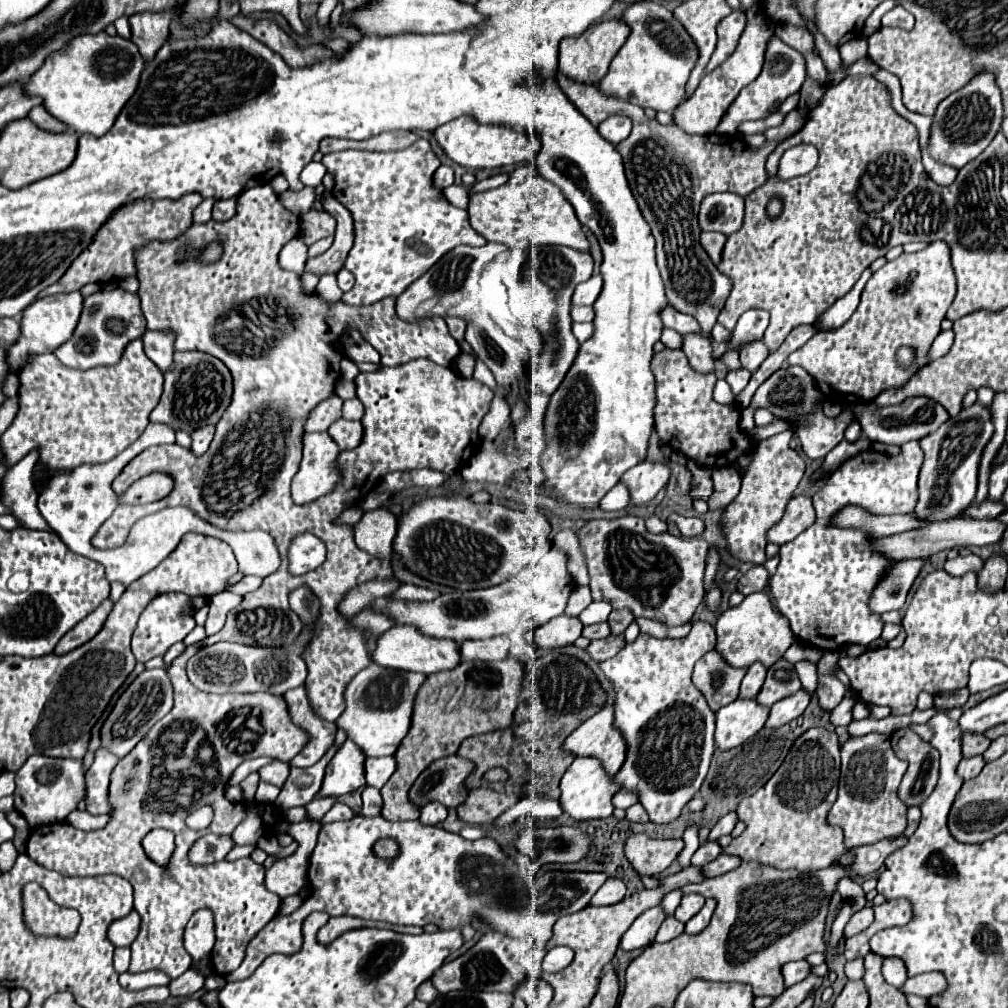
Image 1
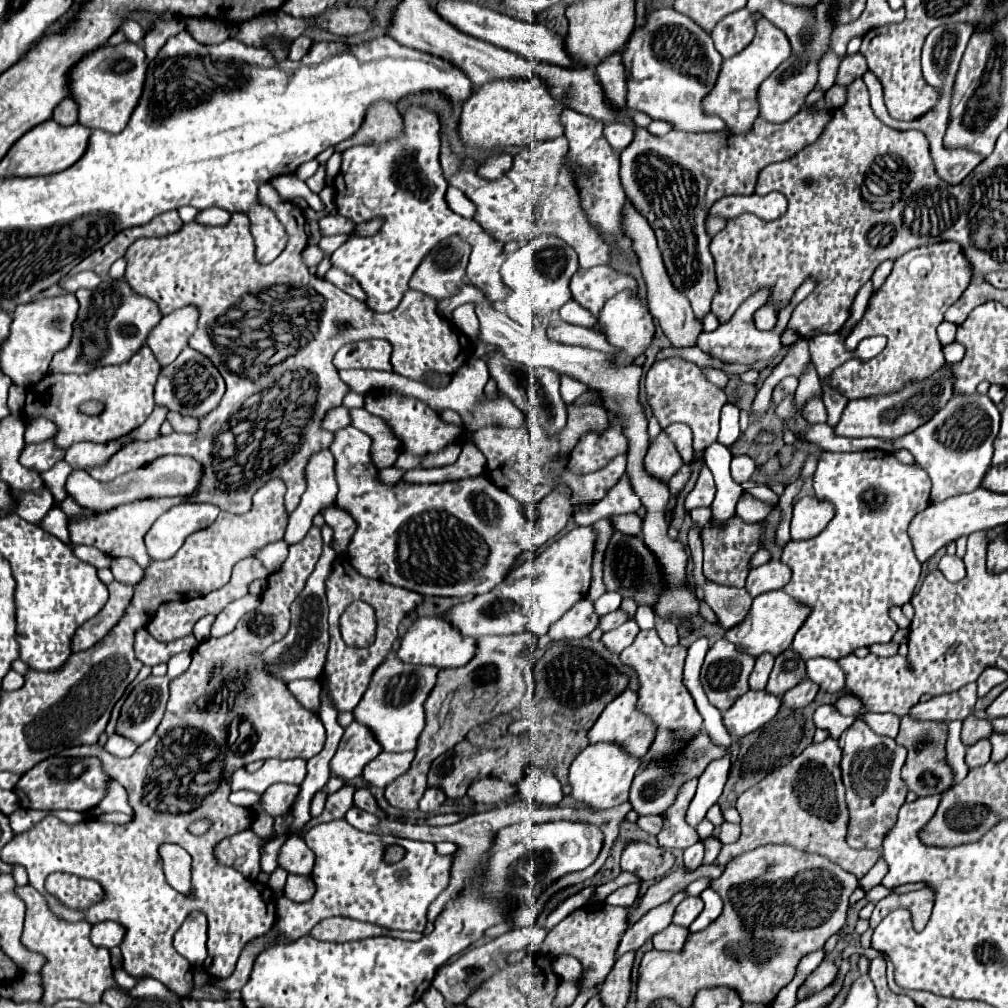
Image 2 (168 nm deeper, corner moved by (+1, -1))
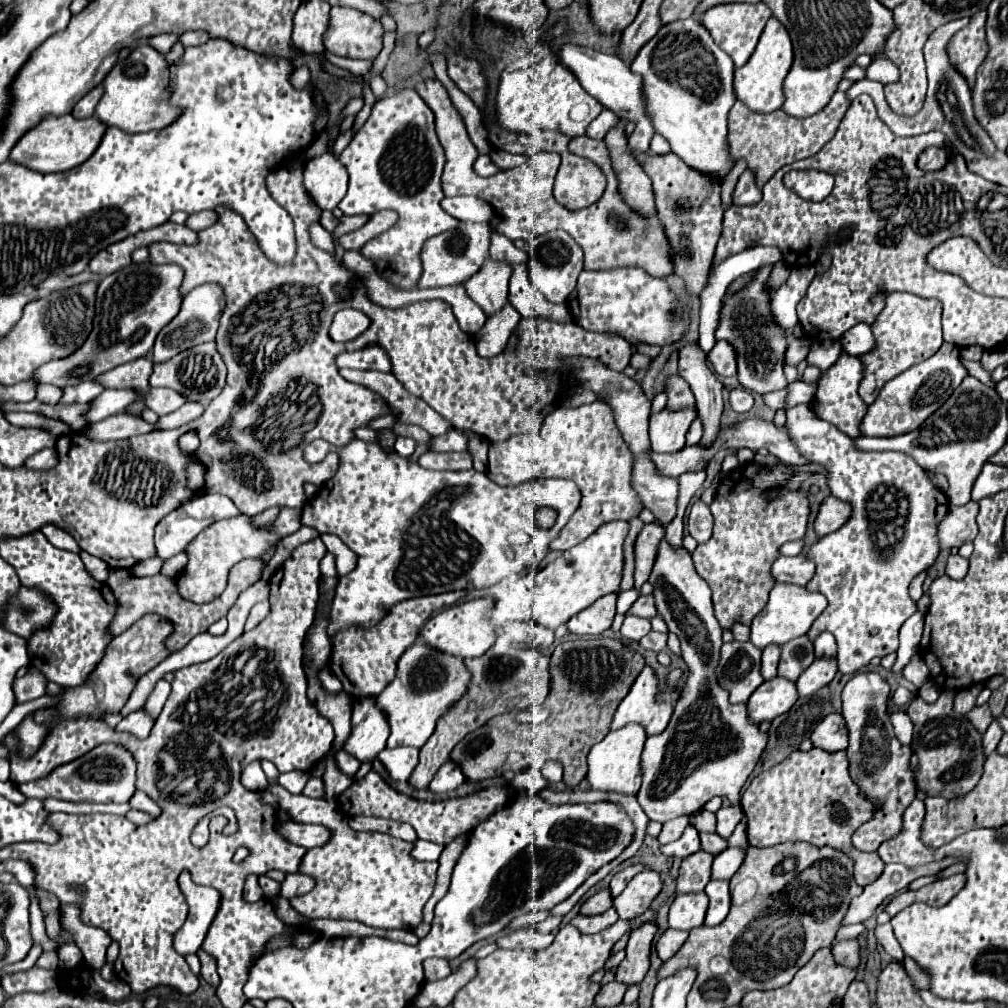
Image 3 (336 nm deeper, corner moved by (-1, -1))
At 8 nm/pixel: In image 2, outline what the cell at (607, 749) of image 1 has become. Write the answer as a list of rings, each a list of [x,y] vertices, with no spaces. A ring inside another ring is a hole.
[[[627,688],[611,704],[607,704],[595,726],[589,730],[589,742],[619,742],[627,752],[643,758],[653,742],[655,730],[653,722],[645,714],[637,712],[637,692]]]

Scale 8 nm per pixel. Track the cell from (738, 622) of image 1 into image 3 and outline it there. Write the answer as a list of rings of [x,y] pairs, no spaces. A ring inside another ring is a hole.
[[[775,584],[773,590],[769,592],[769,602],[767,606],[753,618],[751,622],[751,636],[749,640],[757,646],[757,648],[765,648],[769,644],[777,644],[783,646],[803,634],[807,634],[807,630],[811,628],[813,620],[827,608],[827,598],[823,594],[817,592],[807,592],[801,586],[793,586],[793,584]]]

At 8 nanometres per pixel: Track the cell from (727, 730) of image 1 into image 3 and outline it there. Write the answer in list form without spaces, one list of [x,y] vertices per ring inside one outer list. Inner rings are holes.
[[[773,678],[763,682],[747,700],[747,716],[751,724],[769,722],[785,712],[795,704],[797,690],[795,682],[787,682],[783,678]]]

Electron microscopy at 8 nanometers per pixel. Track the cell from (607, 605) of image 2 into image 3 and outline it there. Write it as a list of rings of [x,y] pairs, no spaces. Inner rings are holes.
[[[627,590],[627,592],[617,594],[617,614],[625,614],[627,608],[631,608],[635,598],[639,598],[637,590]]]

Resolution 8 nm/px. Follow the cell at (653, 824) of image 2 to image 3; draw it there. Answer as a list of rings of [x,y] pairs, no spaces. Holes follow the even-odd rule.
[[[679,816],[679,818],[675,818],[675,820],[665,822],[663,828],[661,828],[661,834],[657,836],[657,840],[659,840],[661,844],[667,844],[667,842],[671,842],[671,840],[677,840],[677,838],[683,834],[683,830],[685,830],[687,824],[689,824],[689,816]]]

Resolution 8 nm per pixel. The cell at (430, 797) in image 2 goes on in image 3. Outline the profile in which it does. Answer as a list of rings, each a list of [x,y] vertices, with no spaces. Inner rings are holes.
[[[445,762],[443,768],[439,768],[439,772],[435,774],[435,780],[429,784],[429,790],[435,794],[453,792],[455,788],[459,788],[463,784],[463,780],[465,780],[465,776],[459,772],[459,766]]]

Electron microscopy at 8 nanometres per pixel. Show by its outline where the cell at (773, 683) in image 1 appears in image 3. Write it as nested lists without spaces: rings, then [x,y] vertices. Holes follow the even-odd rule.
[[[805,636],[795,638],[781,648],[781,660],[779,660],[779,670],[777,670],[779,674],[777,676],[795,682],[801,676],[801,672],[811,664],[811,660],[815,660],[813,644]]]

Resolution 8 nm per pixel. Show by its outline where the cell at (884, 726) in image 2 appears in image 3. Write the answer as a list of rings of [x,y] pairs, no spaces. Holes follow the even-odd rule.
[[[891,712],[891,724],[895,730],[895,736],[903,742],[909,744],[911,742],[911,734],[913,734],[913,724],[909,720],[909,716],[905,712]]]

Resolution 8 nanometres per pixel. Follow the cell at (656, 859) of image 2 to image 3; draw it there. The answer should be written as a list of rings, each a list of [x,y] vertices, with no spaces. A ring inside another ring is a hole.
[[[639,862],[639,864],[631,864],[631,866],[627,866],[627,868],[619,870],[619,872],[613,876],[611,884],[609,884],[613,898],[621,894],[621,890],[627,886],[627,882],[629,882],[629,880],[631,880],[635,874],[639,874],[639,872],[645,872],[645,870],[649,870],[649,866],[647,866],[647,864],[641,864],[641,862]]]

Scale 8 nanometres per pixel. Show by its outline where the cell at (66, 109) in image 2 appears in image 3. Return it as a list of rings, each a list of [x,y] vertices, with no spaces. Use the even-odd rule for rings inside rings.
[[[103,86],[93,88],[89,94],[85,94],[85,96],[75,104],[71,116],[75,116],[75,118],[89,118],[89,116],[93,116],[95,104],[99,102],[101,96],[103,96]]]

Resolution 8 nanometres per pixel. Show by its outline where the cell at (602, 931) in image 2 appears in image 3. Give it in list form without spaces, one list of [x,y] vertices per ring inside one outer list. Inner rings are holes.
[[[609,908],[607,912],[597,914],[597,916],[577,914],[577,916],[571,920],[571,924],[573,924],[579,932],[583,932],[583,934],[597,934],[597,932],[605,930],[607,926],[613,926],[617,920],[619,920],[619,916],[617,916],[615,908]]]

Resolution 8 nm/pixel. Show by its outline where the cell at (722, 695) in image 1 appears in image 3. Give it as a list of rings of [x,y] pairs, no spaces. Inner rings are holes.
[[[727,642],[721,646],[715,676],[719,686],[729,692],[731,704],[745,702],[763,684],[759,664],[761,650],[751,642]]]

